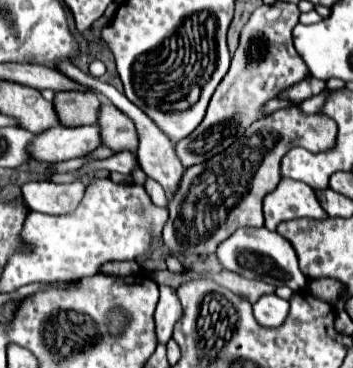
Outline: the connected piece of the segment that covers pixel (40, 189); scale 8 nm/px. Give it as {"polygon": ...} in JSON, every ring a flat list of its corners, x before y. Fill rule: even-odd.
{"polygon":[[31,181,23,187,23,199,29,209,47,215,67,215,83,199,87,185,81,181,59,185,53,181]]}

